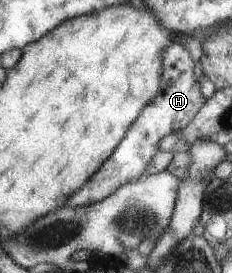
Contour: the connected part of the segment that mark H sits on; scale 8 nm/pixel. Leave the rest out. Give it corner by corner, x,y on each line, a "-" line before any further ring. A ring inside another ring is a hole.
169,43
161,57
163,72
160,74
160,90
140,110
140,114
125,131
124,138
115,150
89,180
85,182
62,206
76,207
93,204
111,195
125,183
135,181
149,164
151,157
158,151
159,140
174,130
181,129
192,122
206,101
193,78
193,58
180,43

